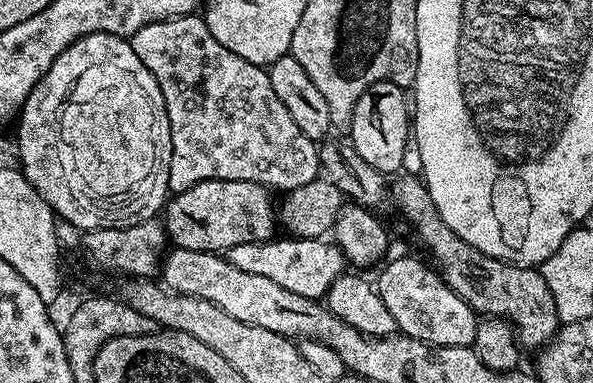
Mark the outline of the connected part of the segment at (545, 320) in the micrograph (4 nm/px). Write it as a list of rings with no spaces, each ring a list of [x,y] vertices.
[[[420,177],[403,179],[395,186],[395,198],[396,194],[402,216],[413,222],[422,244],[433,253],[434,260],[438,262],[436,265],[445,281],[472,310],[481,316],[504,318],[513,326],[522,347],[540,348],[553,338],[559,329],[555,299],[540,269],[529,264],[514,264],[509,260],[493,258],[464,242],[455,231],[447,228]]]

